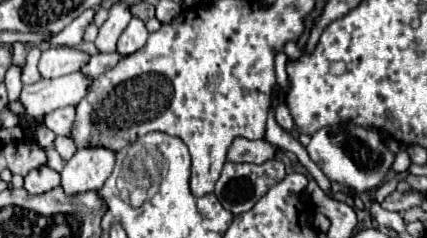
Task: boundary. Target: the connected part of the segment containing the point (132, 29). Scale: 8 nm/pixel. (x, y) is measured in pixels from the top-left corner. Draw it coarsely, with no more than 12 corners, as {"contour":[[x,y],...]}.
{"contour":[[132,18],[118,40],[120,56],[144,48],[148,30],[140,18]]}

